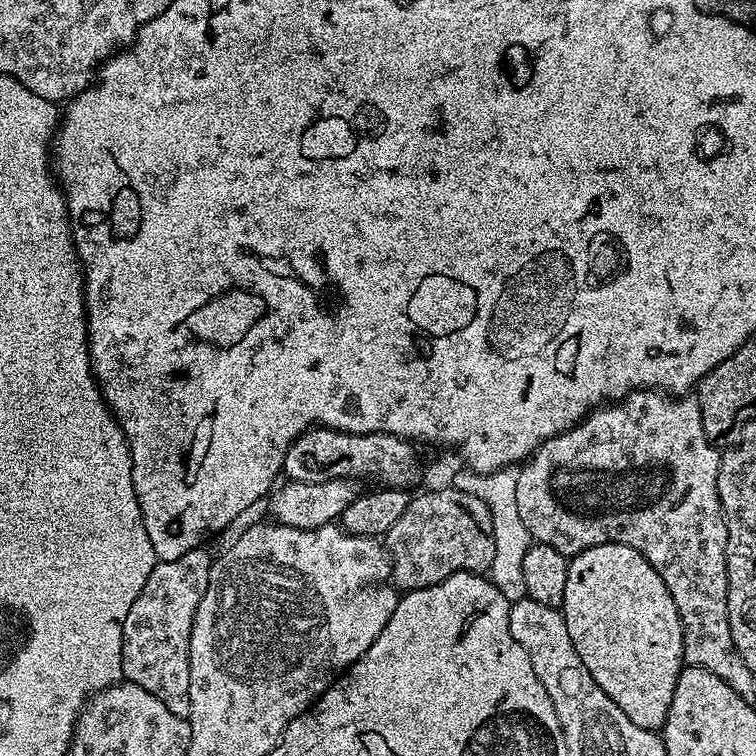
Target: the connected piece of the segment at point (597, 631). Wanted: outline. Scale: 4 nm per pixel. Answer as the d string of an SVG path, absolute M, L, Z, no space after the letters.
M625 544L590 546L590 550L582 550L569 559L562 611L570 642L574 642L574 650L578 650L578 658L582 658L594 682L614 698L614 706L618 706L634 726L659 733L668 717L670 702L674 702L674 686L685 662L678 606L674 606L674 598L670 590L666 590L666 582L662 582L658 570L654 570L638 550Z

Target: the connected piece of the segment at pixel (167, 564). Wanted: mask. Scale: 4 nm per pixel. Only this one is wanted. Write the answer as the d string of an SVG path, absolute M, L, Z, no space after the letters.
M201 546L182 554L180 560L161 560L150 570L142 594L134 598L130 614L126 614L122 634L123 679L130 684L142 686L170 714L187 717L190 714L190 634L198 602L208 585L213 553Z

